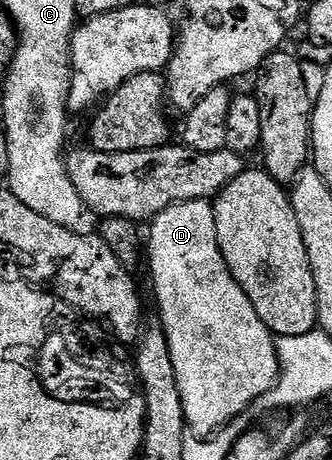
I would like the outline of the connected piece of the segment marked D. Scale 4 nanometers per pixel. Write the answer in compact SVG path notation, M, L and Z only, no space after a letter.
M190 200L169 206L155 219L150 221L151 237L145 240L145 264L151 267L151 284L155 287L155 304L159 307L159 320L163 333L167 335L169 354L173 358L173 374L177 378L177 390L181 394L181 406L183 407L183 419L187 421L188 429L200 438L210 437L220 431L222 424L235 420L246 408L250 409L255 401L267 393L275 381L279 379L279 355L275 349L276 337L267 329L265 322L257 318L257 310L253 310L253 302L241 290L239 283L233 278L229 266L219 249L219 243L215 237L215 209L208 201Z

